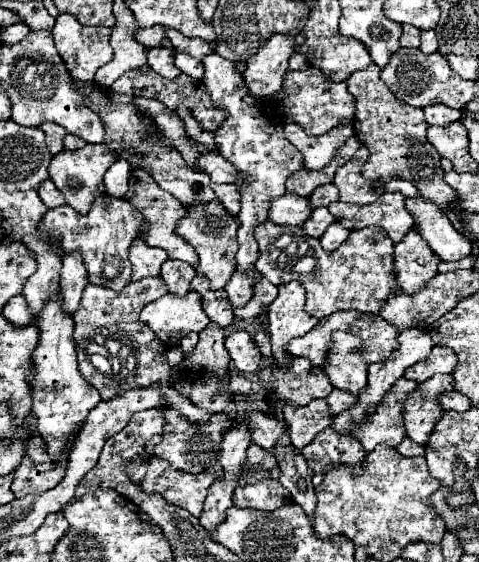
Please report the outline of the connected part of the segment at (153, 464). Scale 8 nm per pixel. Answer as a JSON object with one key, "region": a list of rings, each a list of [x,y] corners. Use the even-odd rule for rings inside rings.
{"region":[[[150,458],[146,478],[140,482],[142,490],[160,492],[168,502],[186,508],[192,516],[200,516],[204,498],[208,494],[210,484],[222,476],[222,466],[214,466],[206,472],[190,474],[182,470],[174,470],[162,458]]]}

